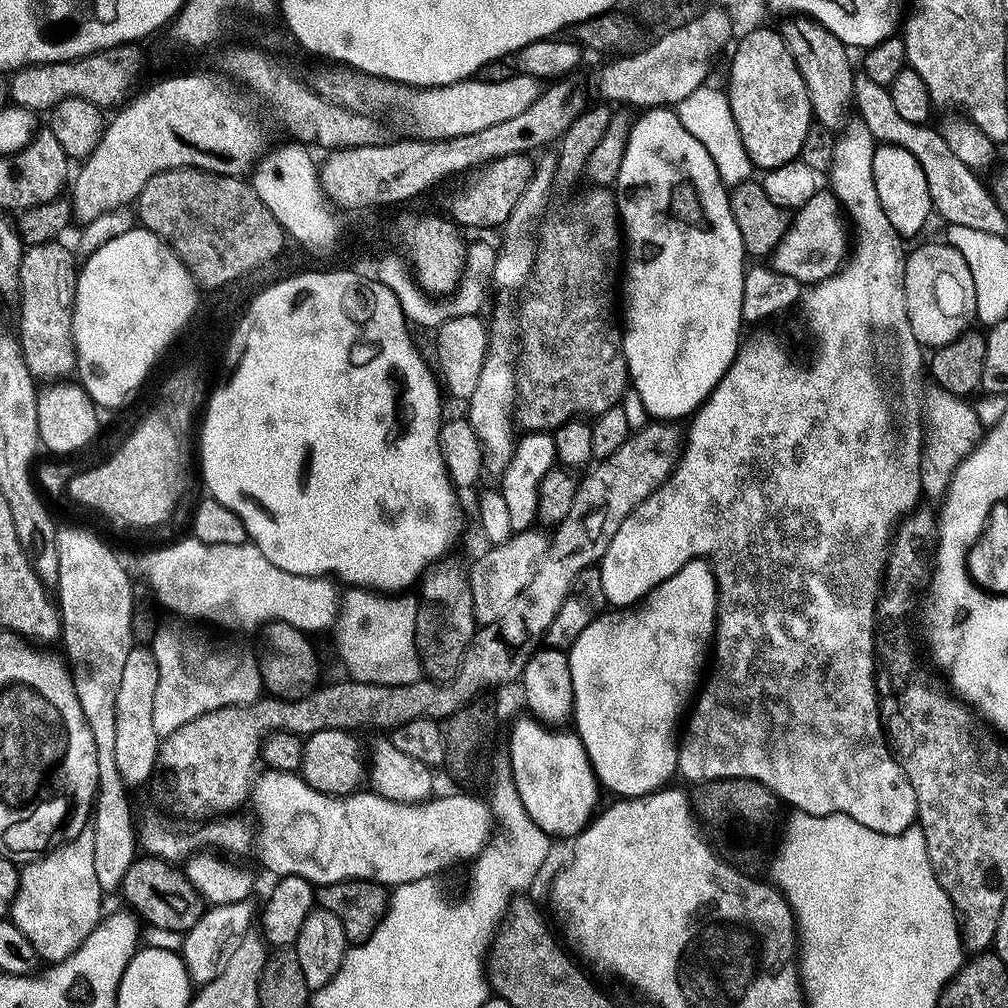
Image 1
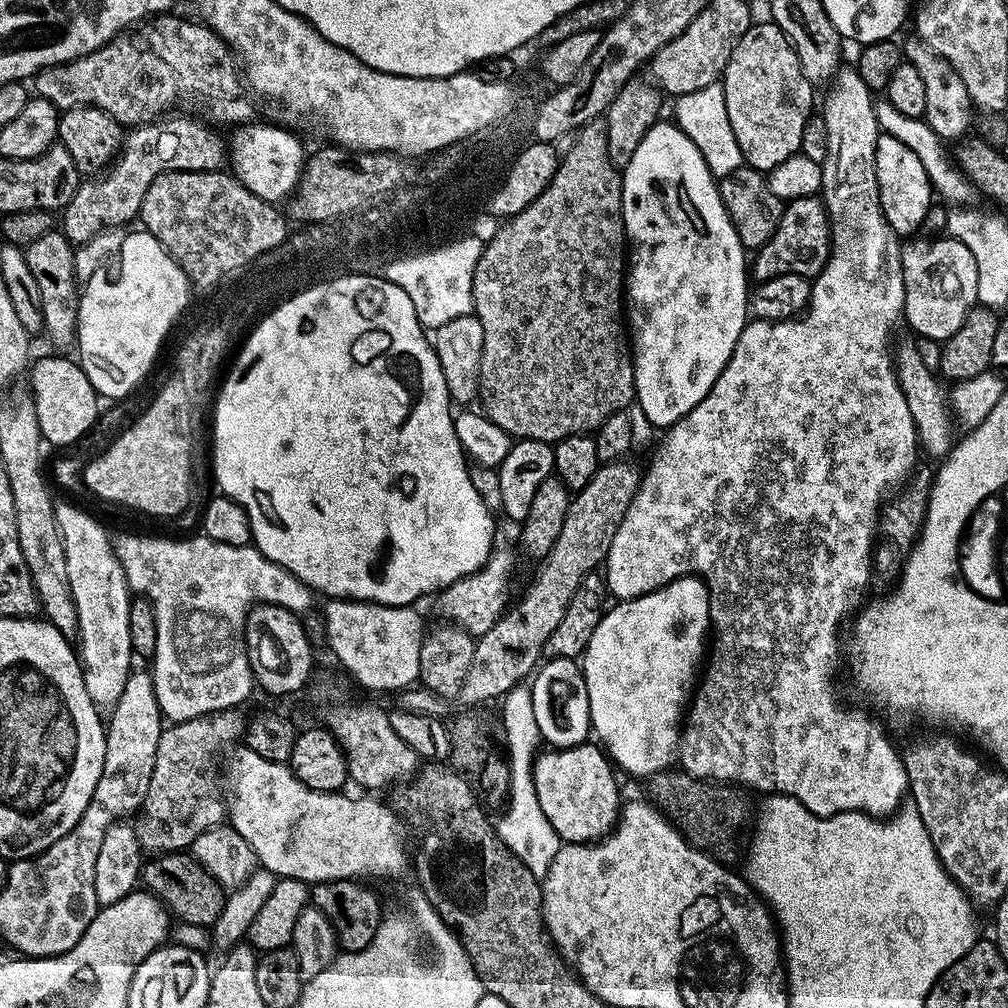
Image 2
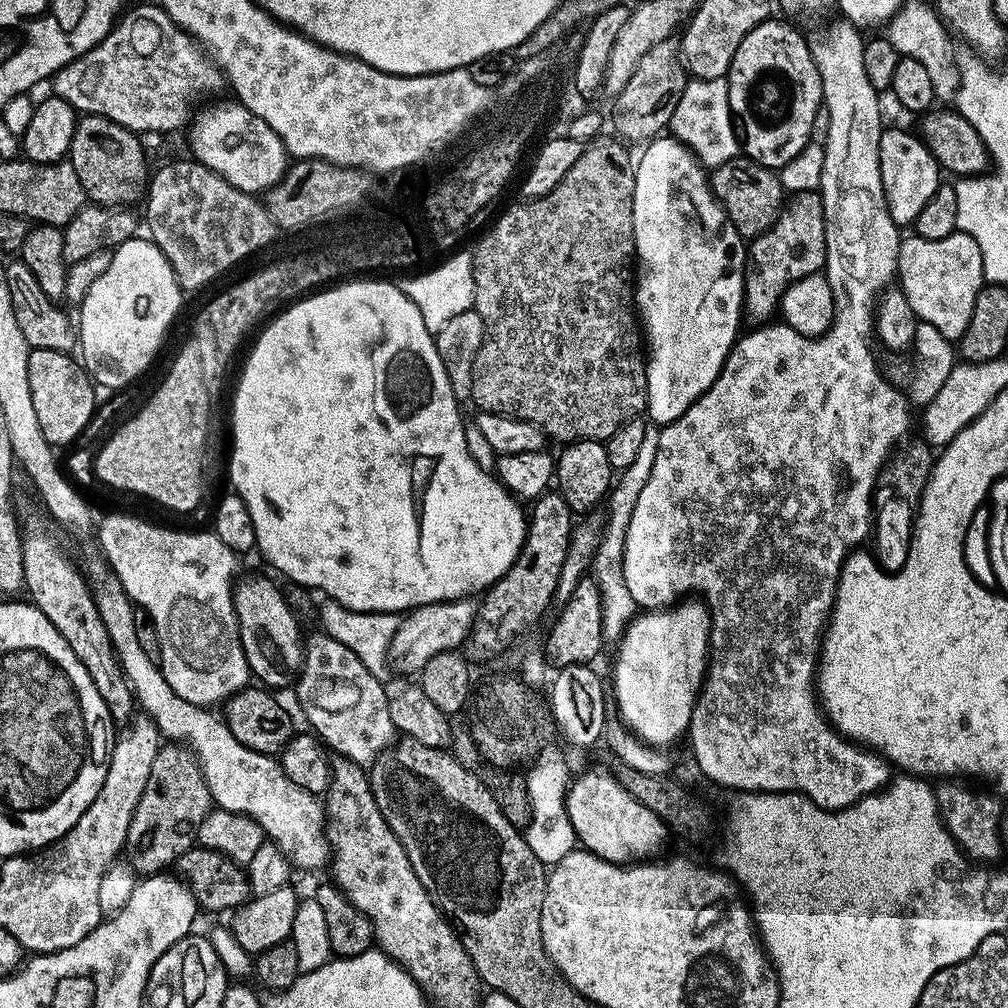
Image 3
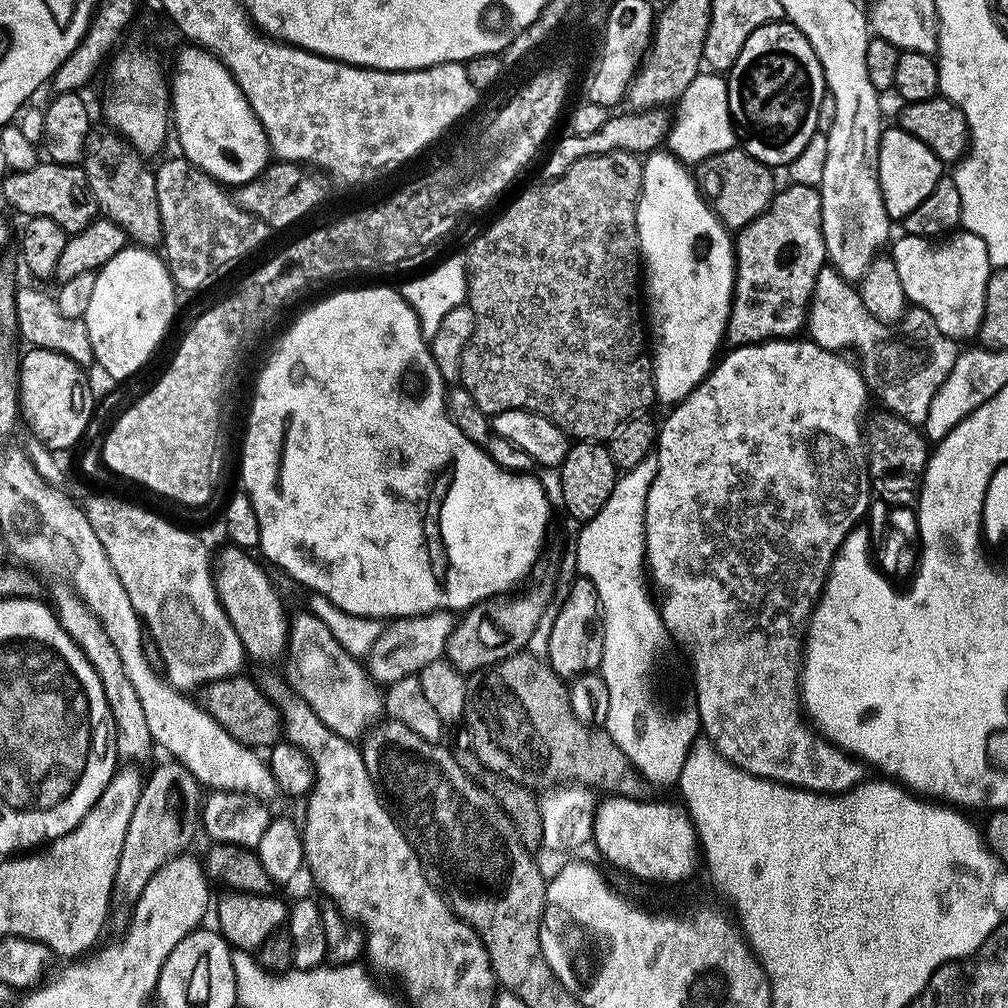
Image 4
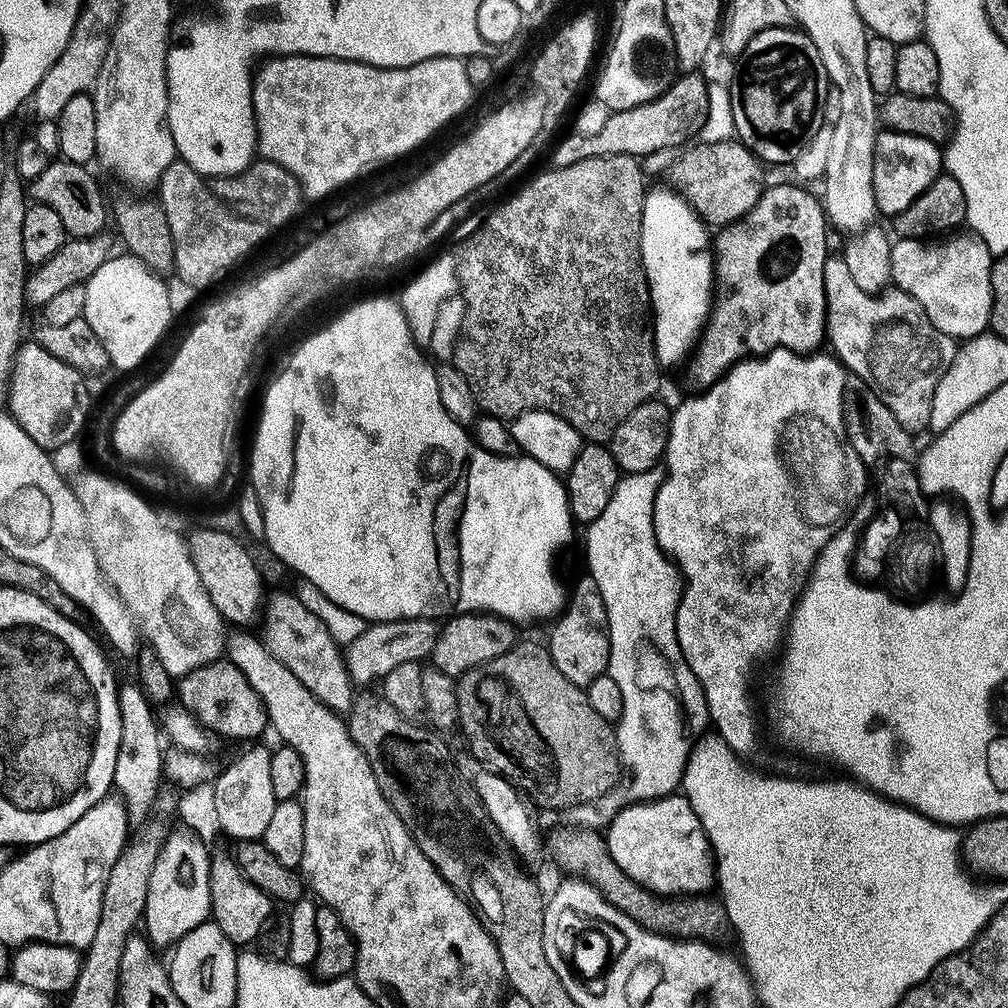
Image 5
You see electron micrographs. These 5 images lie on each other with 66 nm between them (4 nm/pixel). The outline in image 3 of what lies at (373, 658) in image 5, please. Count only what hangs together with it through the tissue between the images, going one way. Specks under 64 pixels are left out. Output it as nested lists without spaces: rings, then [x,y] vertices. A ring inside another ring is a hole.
[[[468,598],[443,600],[421,608],[413,608],[401,619],[398,630],[390,642],[389,665],[395,671],[397,668],[400,672],[419,674],[426,666],[426,662],[434,658],[434,654],[459,649],[471,637],[472,626],[478,620],[478,608],[475,603],[471,604],[472,602]]]

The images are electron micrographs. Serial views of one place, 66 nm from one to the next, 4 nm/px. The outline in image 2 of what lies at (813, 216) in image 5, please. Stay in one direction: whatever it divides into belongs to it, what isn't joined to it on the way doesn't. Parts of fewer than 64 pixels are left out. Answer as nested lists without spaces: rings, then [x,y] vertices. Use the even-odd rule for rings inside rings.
[[[819,195],[800,197],[797,200],[787,201],[782,222],[778,230],[755,253],[756,264],[754,260],[754,276],[757,281],[763,282],[770,280],[778,275],[788,273],[819,274],[823,268],[828,265],[828,253],[832,251],[832,226],[828,218],[828,211],[824,205],[823,199]]]

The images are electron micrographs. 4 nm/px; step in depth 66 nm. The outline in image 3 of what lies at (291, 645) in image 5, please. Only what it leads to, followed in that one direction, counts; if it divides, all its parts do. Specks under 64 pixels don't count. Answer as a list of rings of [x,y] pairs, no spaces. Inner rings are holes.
[[[312,631],[316,632],[307,633],[304,640],[304,665],[294,685],[296,700],[308,719],[307,727],[339,757],[369,767],[398,736],[390,717],[390,694],[382,686],[383,681],[371,674],[348,646],[326,631]]]

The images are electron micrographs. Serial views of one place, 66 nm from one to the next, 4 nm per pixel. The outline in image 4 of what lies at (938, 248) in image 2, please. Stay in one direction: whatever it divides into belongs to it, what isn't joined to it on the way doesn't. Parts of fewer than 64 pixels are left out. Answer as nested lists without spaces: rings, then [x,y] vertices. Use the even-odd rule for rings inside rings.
[[[957,230],[931,240],[907,234],[900,234],[895,240],[896,237],[891,241],[890,255],[894,266],[898,266],[898,279],[902,282],[907,303],[928,311],[942,334],[950,339],[963,342],[967,336],[975,337],[982,322],[986,282],[994,271],[983,238]]]

